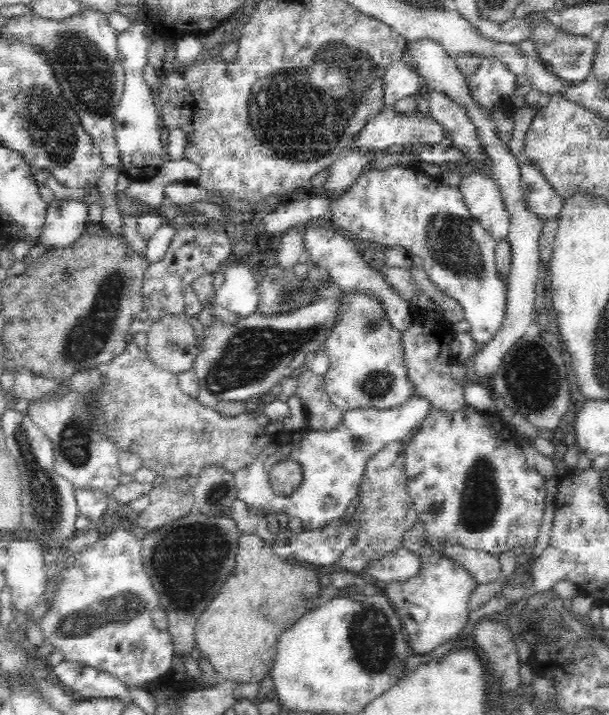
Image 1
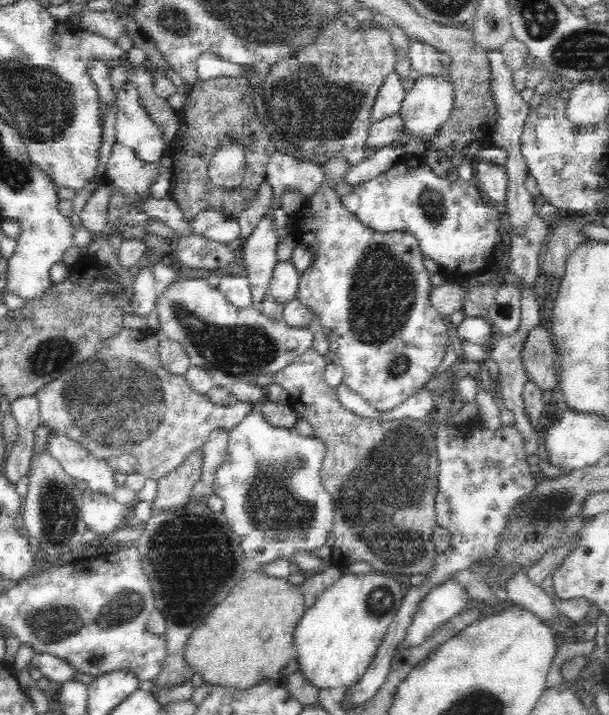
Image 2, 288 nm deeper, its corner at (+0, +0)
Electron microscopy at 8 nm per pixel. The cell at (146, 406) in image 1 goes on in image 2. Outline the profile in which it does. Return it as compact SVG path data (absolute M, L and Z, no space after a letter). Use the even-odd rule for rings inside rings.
M122 328L116 336L104 340L96 356L78 364L74 370L64 372L60 378L38 390L36 398L40 402L40 426L66 434L90 456L96 456L96 460L116 462L118 456L130 454L136 458L136 474L144 474L156 482L178 470L192 452L202 450L212 430L230 432L254 410L252 404L244 402L218 406L208 396L196 394L188 386L186 376L172 376L160 364L160 336L152 334L150 330L128 328Z

